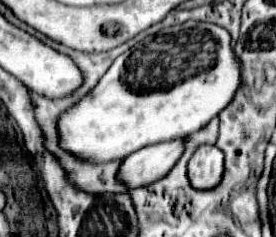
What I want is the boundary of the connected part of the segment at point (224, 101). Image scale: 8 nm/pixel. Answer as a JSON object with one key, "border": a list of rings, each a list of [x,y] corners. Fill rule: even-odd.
{"border":[[[186,21],[166,27],[122,53],[94,91],[60,117],[60,145],[82,159],[100,163],[128,157],[146,145],[188,137],[206,127],[222,109],[226,109],[226,105],[230,105],[230,101],[234,101],[232,97],[238,91],[238,85],[242,85],[242,69],[226,29],[204,21]]]}

